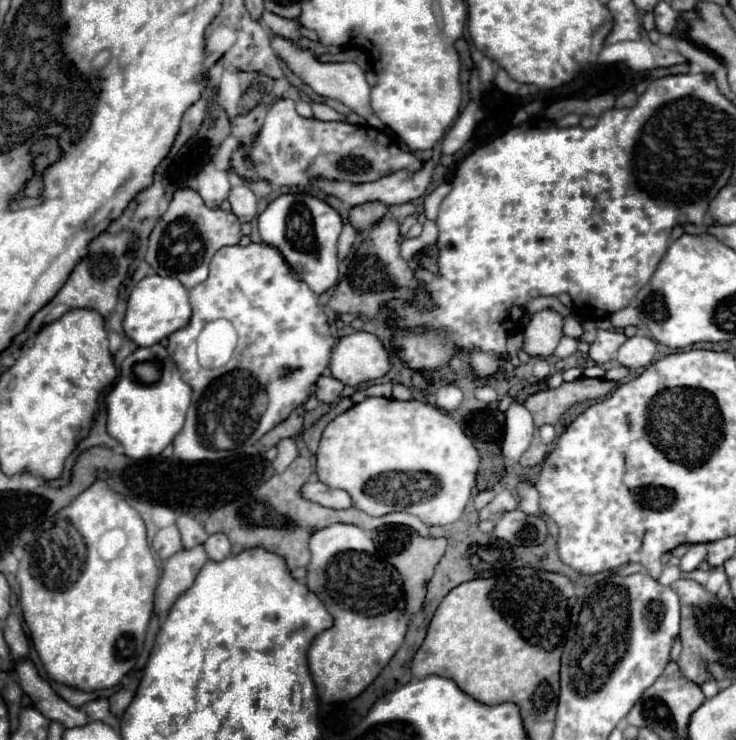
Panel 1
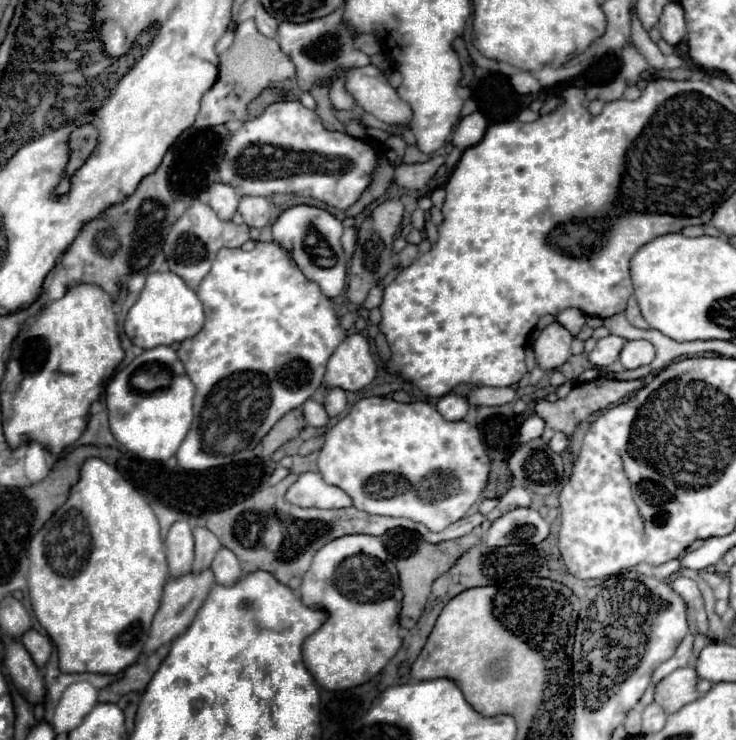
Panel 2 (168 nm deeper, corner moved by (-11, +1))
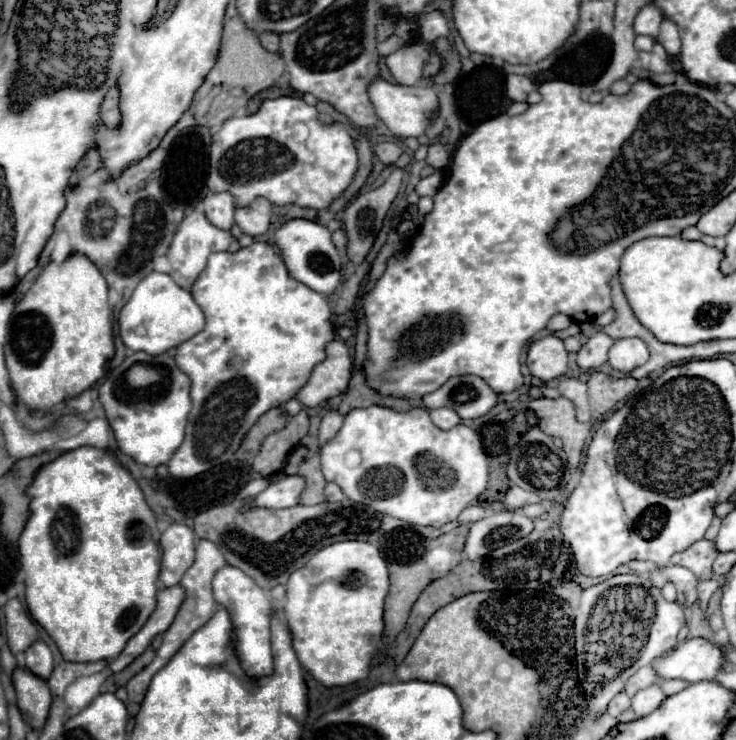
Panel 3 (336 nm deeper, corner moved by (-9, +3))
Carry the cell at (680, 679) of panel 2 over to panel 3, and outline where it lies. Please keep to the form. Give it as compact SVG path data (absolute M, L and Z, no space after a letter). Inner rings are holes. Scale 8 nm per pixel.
M647 666L647 668L641 668L633 678L629 678L629 682L625 686L625 692L631 696L637 690L643 690L643 688L649 688L649 686L661 684L661 682L663 682L663 678L657 678L657 674L653 674L653 668Z

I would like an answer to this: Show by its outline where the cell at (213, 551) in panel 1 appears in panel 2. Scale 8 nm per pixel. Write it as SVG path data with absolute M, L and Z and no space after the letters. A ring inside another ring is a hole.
M221 548L211 564L211 570L215 574L215 582L223 586L233 586L241 580L243 572L239 566L239 560L235 560L233 552L227 552L227 548Z

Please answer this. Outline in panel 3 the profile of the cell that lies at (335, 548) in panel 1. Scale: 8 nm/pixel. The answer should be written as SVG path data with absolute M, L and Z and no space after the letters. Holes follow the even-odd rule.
M345 540L321 548L303 568L295 570L287 582L285 620L293 632L293 648L301 666L323 686L345 686L369 676L369 666L383 636L383 602L389 592L387 564L371 542Z

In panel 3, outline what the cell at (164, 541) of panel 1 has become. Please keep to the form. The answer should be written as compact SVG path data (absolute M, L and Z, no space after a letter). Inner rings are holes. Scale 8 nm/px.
M169 524L167 530L161 534L161 548L163 548L163 564L159 580L163 586L175 586L181 582L183 574L195 560L195 534L187 524Z

